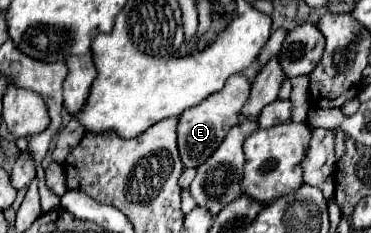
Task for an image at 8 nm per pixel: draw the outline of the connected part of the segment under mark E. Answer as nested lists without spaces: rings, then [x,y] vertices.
[[[239,73],[229,77],[229,81],[221,91],[209,95],[205,101],[201,101],[201,105],[195,105],[193,109],[187,109],[181,115],[177,133],[179,133],[179,155],[185,167],[199,167],[213,155],[213,151],[227,137],[229,129],[239,123],[239,115],[245,101],[249,99],[249,93],[251,93],[251,83],[245,75]]]

